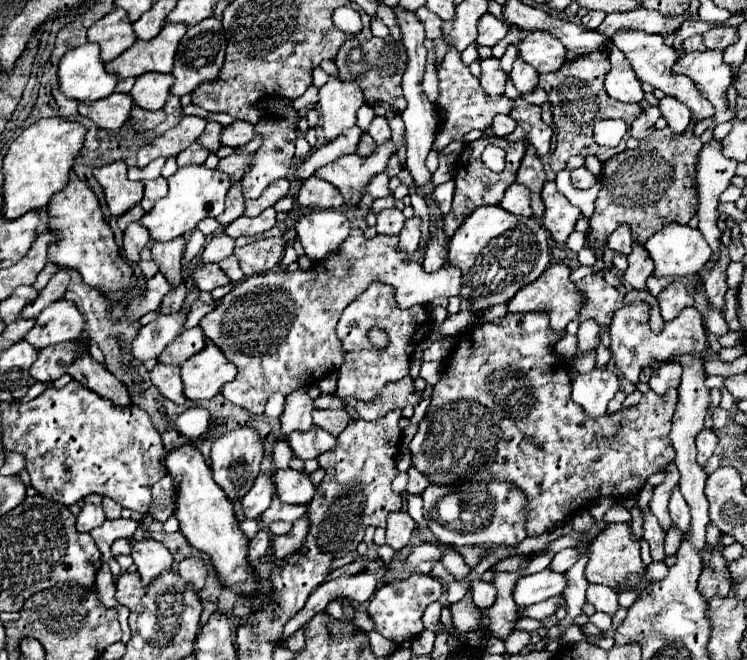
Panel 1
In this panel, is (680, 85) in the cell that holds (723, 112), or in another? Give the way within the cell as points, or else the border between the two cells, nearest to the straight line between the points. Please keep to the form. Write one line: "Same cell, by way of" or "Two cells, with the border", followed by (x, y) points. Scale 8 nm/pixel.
Two cells, with the border (678, 59), (673, 65), (673, 73), (675, 75), (686, 75), (695, 83), (703, 97), (708, 99), (715, 108), (714, 117)

